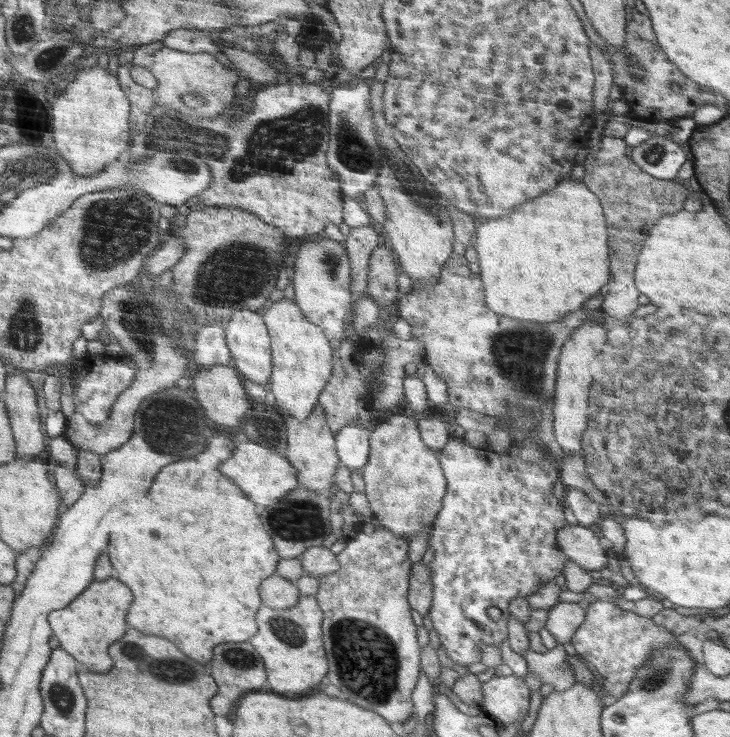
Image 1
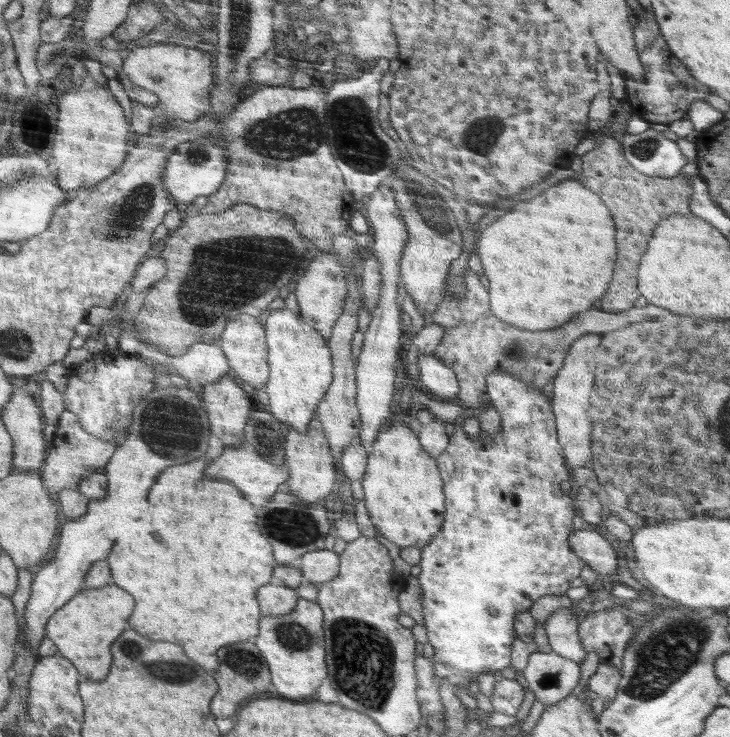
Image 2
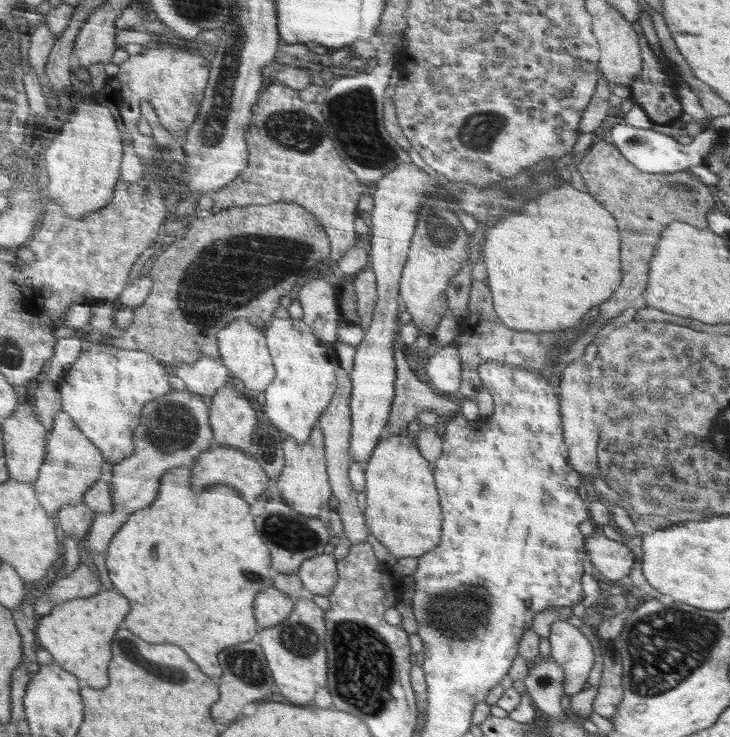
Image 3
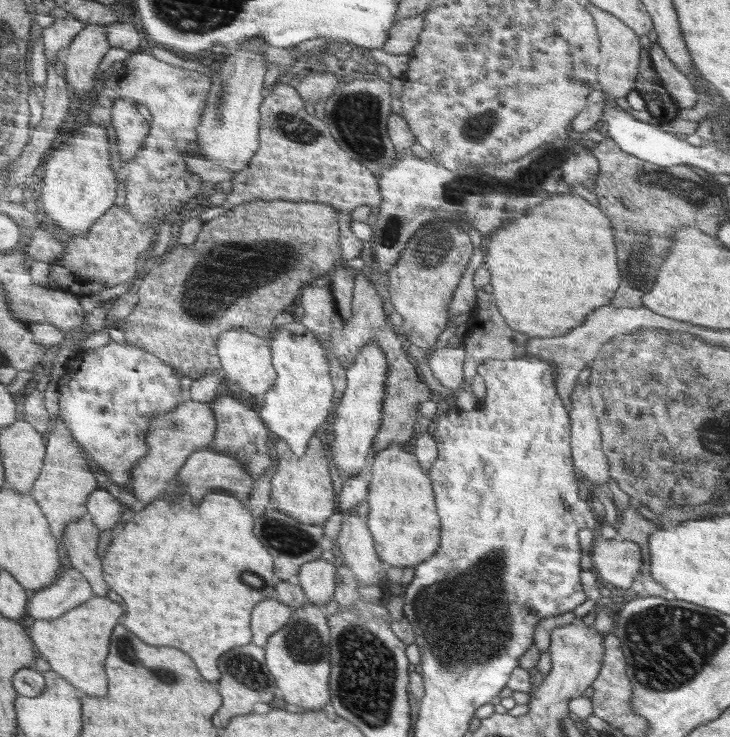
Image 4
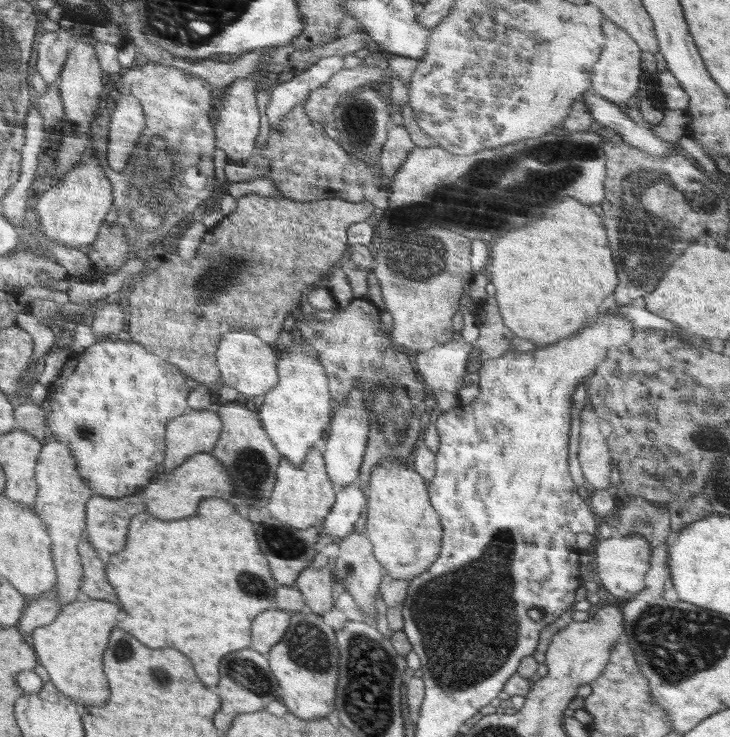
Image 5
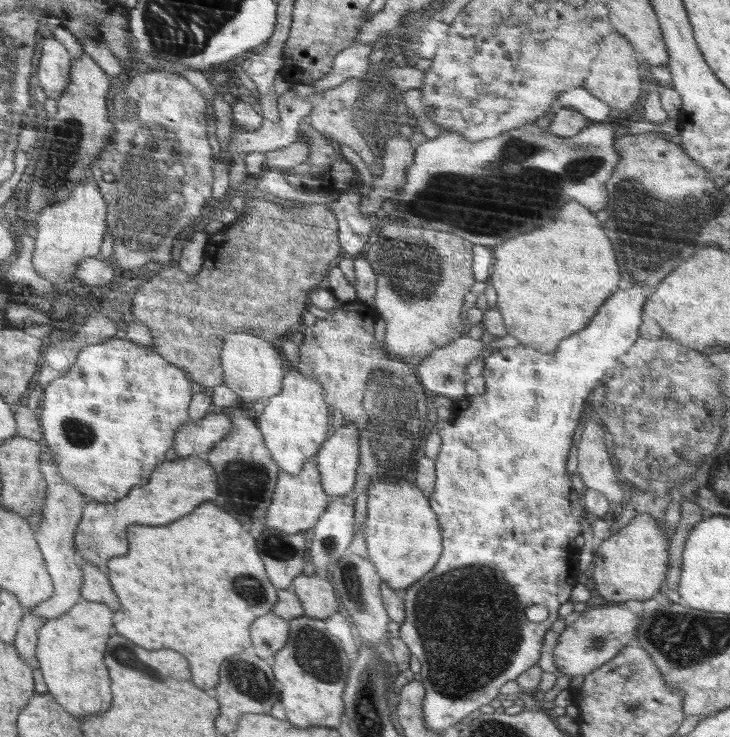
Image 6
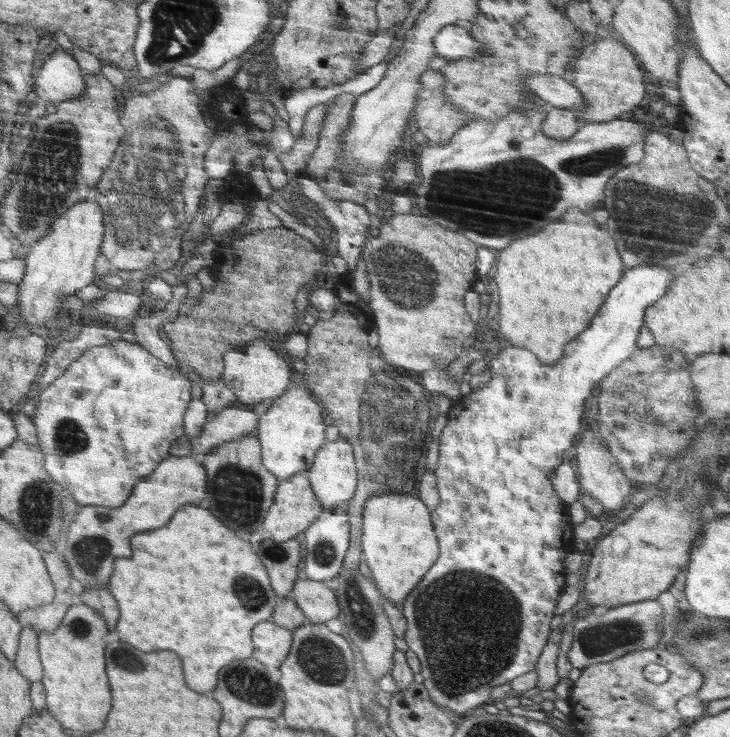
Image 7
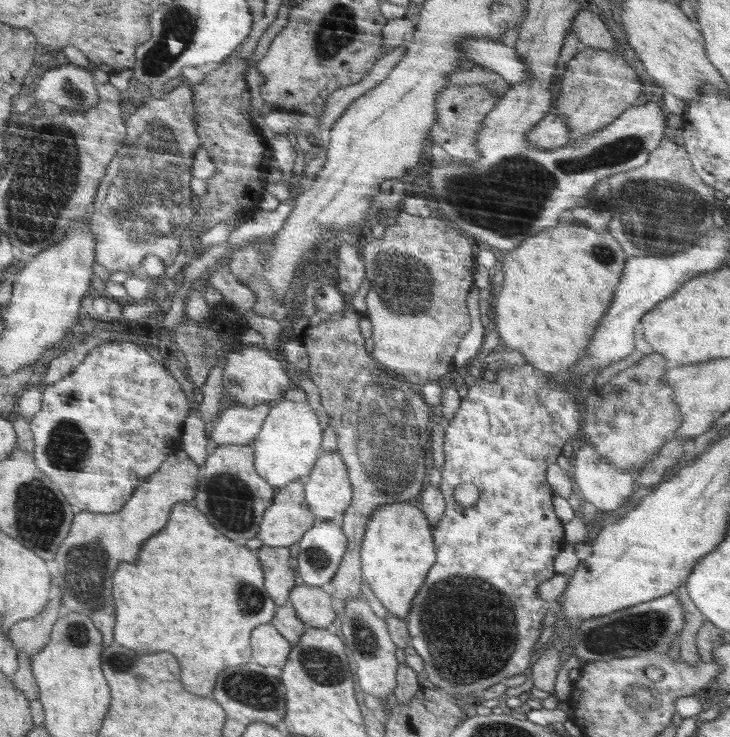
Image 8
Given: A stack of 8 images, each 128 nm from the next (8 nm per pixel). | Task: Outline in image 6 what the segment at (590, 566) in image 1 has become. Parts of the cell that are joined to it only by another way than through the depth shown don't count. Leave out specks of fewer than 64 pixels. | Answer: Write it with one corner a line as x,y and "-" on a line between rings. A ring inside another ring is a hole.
646,514
634,517
618,533
602,541
594,551
595,556
588,573
591,584
611,604
652,598
665,584
670,560
669,541
663,524
656,523
654,517

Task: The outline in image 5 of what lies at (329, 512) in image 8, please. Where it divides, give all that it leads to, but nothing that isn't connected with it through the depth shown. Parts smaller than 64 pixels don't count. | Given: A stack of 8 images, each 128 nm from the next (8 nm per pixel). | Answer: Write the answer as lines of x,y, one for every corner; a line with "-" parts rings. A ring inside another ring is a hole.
354,388
348,396
348,402
342,406
340,404
336,410
336,416
332,419
329,433
323,442
324,460
327,466
327,476
331,478
332,484
336,484
339,489
343,489
356,482
358,470
363,466
362,456
366,448
366,434
368,434
368,408
366,400
360,388

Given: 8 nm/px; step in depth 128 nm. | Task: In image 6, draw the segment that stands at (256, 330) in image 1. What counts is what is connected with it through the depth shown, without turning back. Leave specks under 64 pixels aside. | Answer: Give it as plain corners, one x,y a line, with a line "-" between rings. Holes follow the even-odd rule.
246,332
227,336
220,362
223,370
223,384
235,392
240,401
256,402
258,398
276,396
283,390
284,376
287,376
284,360
262,337
246,334

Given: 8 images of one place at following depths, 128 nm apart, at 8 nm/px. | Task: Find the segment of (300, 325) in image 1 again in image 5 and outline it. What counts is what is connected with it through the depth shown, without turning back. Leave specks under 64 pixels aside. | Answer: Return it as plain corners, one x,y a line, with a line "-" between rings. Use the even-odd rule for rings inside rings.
294,328
292,331
294,346
285,347
282,358
276,362
280,382
267,392
259,409
260,420
267,431
272,444
279,450
282,458
288,458
296,468
302,466
311,451
314,442
322,438
326,426
330,422
330,378
326,370
322,370
316,350
303,342
301,333

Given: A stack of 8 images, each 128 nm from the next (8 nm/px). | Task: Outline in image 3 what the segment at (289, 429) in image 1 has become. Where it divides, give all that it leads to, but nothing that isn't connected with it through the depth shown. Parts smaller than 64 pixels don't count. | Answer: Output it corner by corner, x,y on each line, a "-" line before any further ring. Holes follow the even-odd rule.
316,426
304,444
298,444
292,436
282,441
283,469
275,488
276,496
280,496
290,508
298,510
304,516
316,516
330,500
330,478
327,476
327,460
324,460
324,438
322,430

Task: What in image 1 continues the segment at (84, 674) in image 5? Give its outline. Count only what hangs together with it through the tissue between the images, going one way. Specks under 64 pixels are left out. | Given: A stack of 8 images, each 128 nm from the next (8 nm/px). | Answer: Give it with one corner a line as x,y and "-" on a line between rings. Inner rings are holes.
116,577
94,580
66,608
51,612
50,624
60,642
59,647
73,656
84,671
108,672
112,668
108,646
126,632
126,612
132,600
132,592

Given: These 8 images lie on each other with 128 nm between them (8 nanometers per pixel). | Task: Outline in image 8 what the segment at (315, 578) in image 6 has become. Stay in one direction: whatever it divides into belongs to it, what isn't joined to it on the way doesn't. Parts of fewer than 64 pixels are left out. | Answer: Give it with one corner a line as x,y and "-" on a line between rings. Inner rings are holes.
302,585
290,591
289,602
308,628
328,628
338,617
338,607
322,587

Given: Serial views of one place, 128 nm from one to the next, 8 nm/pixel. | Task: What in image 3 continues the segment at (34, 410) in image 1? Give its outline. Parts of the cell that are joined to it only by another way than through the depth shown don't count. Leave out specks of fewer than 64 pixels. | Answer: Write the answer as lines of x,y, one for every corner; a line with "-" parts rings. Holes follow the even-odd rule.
22,400
14,415
4,420
3,428
11,478
34,483
47,456
47,436
32,412
32,403

